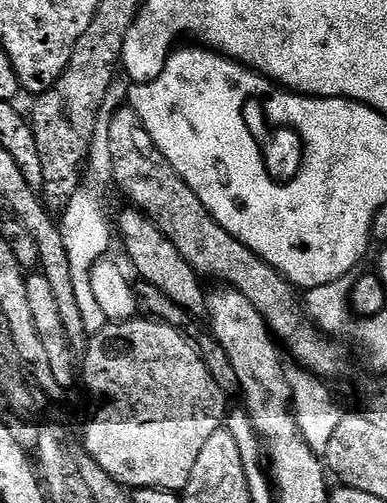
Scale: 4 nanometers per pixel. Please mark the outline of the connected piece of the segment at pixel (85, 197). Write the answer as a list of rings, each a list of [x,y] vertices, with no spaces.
[[[117,70],[113,75],[113,81],[105,90],[104,99],[101,101],[100,112],[97,113],[95,128],[92,131],[92,144],[83,168],[82,184],[72,200],[62,209],[58,221],[61,229],[61,237],[64,249],[67,250],[68,263],[71,268],[72,286],[75,288],[75,298],[79,306],[80,314],[83,316],[84,329],[88,335],[99,332],[106,327],[107,319],[104,317],[101,306],[97,304],[96,296],[93,294],[91,269],[98,263],[99,259],[109,254],[110,235],[112,239],[112,227],[108,225],[108,219],[103,209],[104,199],[102,194],[107,187],[113,184],[114,170],[112,169],[112,147],[109,126],[112,125],[112,117],[119,108],[125,106],[130,96],[130,79],[126,72]]]

